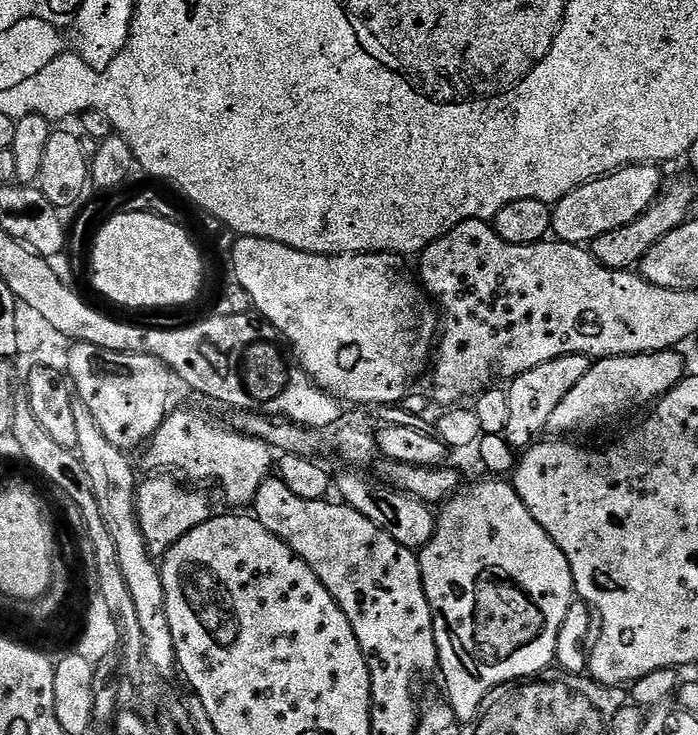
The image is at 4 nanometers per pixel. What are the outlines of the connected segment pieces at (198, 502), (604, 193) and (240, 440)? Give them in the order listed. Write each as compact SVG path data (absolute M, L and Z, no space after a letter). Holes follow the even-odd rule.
M152 474L149 480L141 479L136 490L136 517L146 538L148 553L162 558L192 528L212 519L214 509L204 492L195 492L195 487L181 482L172 474ZM180 483L180 484L179 484ZM188 487L188 488L187 488Z
M629 164L589 184L575 188L557 200L552 208L552 232L557 241L566 244L591 245L602 234L618 230L639 218L660 195L661 169L655 164Z
M169 411L146 451L156 467L153 469L171 470L188 482L213 480L224 487L224 496L230 503L244 506L251 505L258 494L258 486L262 486L274 472L274 452L268 444L236 430L227 432L222 425L192 412Z

